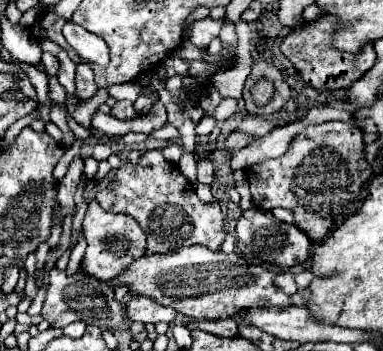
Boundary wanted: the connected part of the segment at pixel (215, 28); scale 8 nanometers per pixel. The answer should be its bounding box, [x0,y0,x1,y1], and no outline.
[189,18,225,48]

